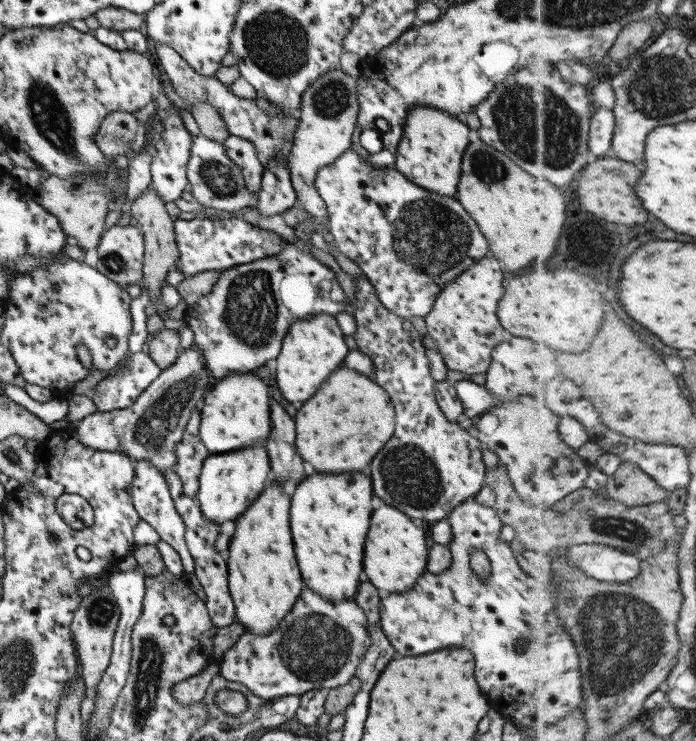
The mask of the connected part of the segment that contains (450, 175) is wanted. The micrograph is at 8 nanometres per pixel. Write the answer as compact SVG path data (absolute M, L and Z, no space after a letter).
M417 105L408 108L402 129L394 154L394 167L413 184L443 196L455 196L461 157L471 132L463 118L435 107Z

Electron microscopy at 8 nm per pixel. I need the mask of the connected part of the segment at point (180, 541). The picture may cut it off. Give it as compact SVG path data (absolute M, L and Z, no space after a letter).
M135 460L133 464L134 475L131 481L130 495L133 508L138 514L138 518L143 520L146 524L149 524L159 535L160 540L166 542L171 548L175 549L175 552L179 555L182 567L184 568L184 574L193 572L194 562L192 561L184 541L185 527L183 527L179 515L175 512L173 501L170 497L170 491L168 490L163 475L146 460Z

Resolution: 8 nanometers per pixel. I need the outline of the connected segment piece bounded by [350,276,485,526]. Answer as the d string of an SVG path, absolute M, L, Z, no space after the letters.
M351 276L351 280L354 284L355 290L355 300L352 300L350 308L352 309L351 318L355 320L356 329L352 334L357 346L357 351L362 352L363 354L367 354L369 358L371 358L371 362L374 366L373 376L375 376L375 384L379 384L385 393L389 394L389 400L392 402L393 408L395 410L395 430L393 431L393 436L391 436L391 440L387 440L387 444L379 450L379 454L377 454L377 458L373 458L371 460L371 486L373 486L373 494L377 496L377 498L381 498L387 506L391 506L391 508L396 508L399 512L403 512L403 514L407 514L409 519L415 520L415 522L421 522L421 526L425 523L435 523L436 521L445 519L446 516L451 512L457 505L461 504L464 500L468 498L474 497L478 492L481 486L484 485L485 479L485 469L483 466L483 461L481 460L481 443L477 438L470 436L466 430L463 430L460 426L457 426L456 422L451 422L445 418L445 415L441 412L441 409L437 406L435 402L435 397L433 396L433 388L435 381L431 378L431 374L429 372L429 367L427 367L427 359L425 358L425 353L423 353L424 346L422 344L422 336L413 329L410 324L409 319L403 319L401 317L397 317L393 315L393 313L389 313L381 303L379 303L379 299L375 296L375 291L371 287L369 281L365 276Z

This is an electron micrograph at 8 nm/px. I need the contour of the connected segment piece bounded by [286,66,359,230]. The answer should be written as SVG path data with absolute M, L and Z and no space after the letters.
M340 66L324 72L307 85L300 100L297 126L286 158L287 168L297 202L316 222L322 224L325 230L328 230L327 211L312 180L319 168L328 166L350 148L358 110L355 79L343 72Z

